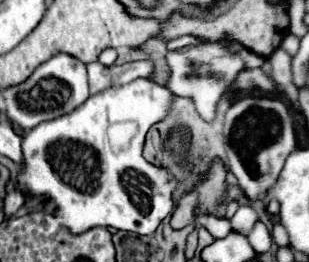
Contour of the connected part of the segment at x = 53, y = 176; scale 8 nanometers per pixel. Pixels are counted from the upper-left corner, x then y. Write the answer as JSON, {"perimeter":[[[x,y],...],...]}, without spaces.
{"perimeter":[[[134,79],[128,85],[112,87],[100,95],[92,95],[76,111],[62,115],[60,119],[40,123],[36,131],[28,131],[24,135],[22,173],[16,181],[18,189],[22,193],[30,193],[32,197],[44,193],[52,197],[34,213],[44,213],[46,219],[54,217],[72,233],[82,233],[92,227],[114,227],[136,235],[154,233],[160,221],[174,211],[172,191],[176,189],[176,179],[170,175],[170,171],[150,165],[142,157],[142,145],[148,127],[166,117],[170,99],[172,93],[166,87],[154,85],[148,79]]]}

